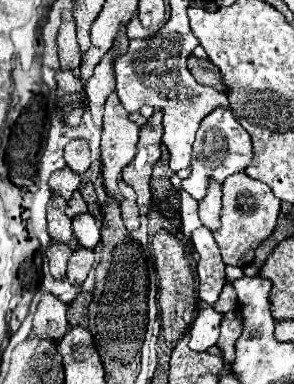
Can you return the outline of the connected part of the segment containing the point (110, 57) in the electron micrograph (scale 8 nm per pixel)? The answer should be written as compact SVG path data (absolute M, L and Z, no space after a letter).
M126 28L120 30L116 44L108 50L108 54L100 60L96 66L92 78L86 82L86 92L88 92L88 110L94 118L94 126L102 128L102 110L106 98L116 90L116 78L114 78L114 60L116 56L122 56L128 48L128 38L126 38Z

